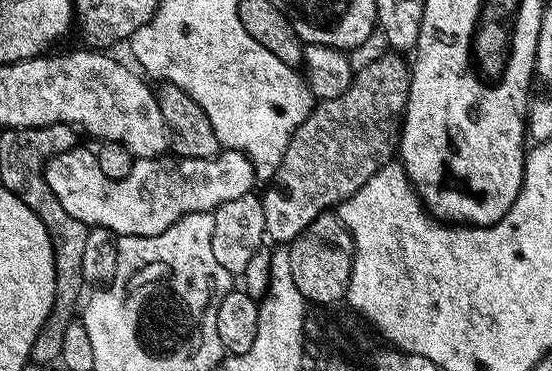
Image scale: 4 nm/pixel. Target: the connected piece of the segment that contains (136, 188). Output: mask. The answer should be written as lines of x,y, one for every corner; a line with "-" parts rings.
73,147
48,160
43,174
49,191
57,195
61,207
81,219
89,227
107,228
119,237
148,237
161,235
177,219
190,213
209,213
229,199
241,199
241,195
256,188
255,168
244,153
223,149
216,157
189,159
164,155
136,160
125,179
114,181
101,175
92,150

